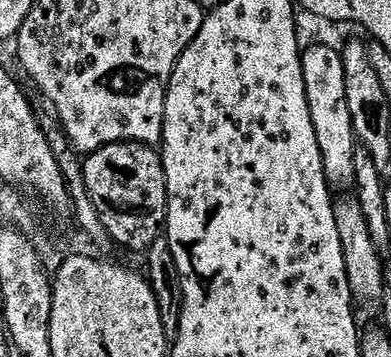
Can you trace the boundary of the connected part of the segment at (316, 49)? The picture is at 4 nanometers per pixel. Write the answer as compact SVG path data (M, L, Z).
M314 45L302 55L304 87L308 99L310 118L317 133L322 153L322 168L327 184L336 187L351 185L357 178L355 160L358 153L357 132L346 99L345 63L343 54L330 45Z

